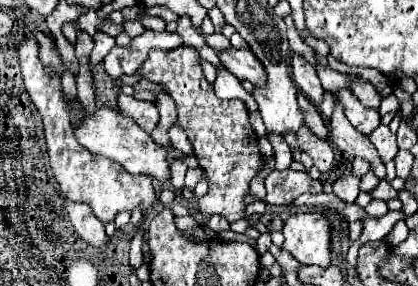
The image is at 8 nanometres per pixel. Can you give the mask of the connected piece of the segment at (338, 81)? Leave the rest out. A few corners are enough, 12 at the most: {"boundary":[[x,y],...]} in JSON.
{"boundary":[[316,65],[324,89],[340,89],[354,75],[342,75]]}

